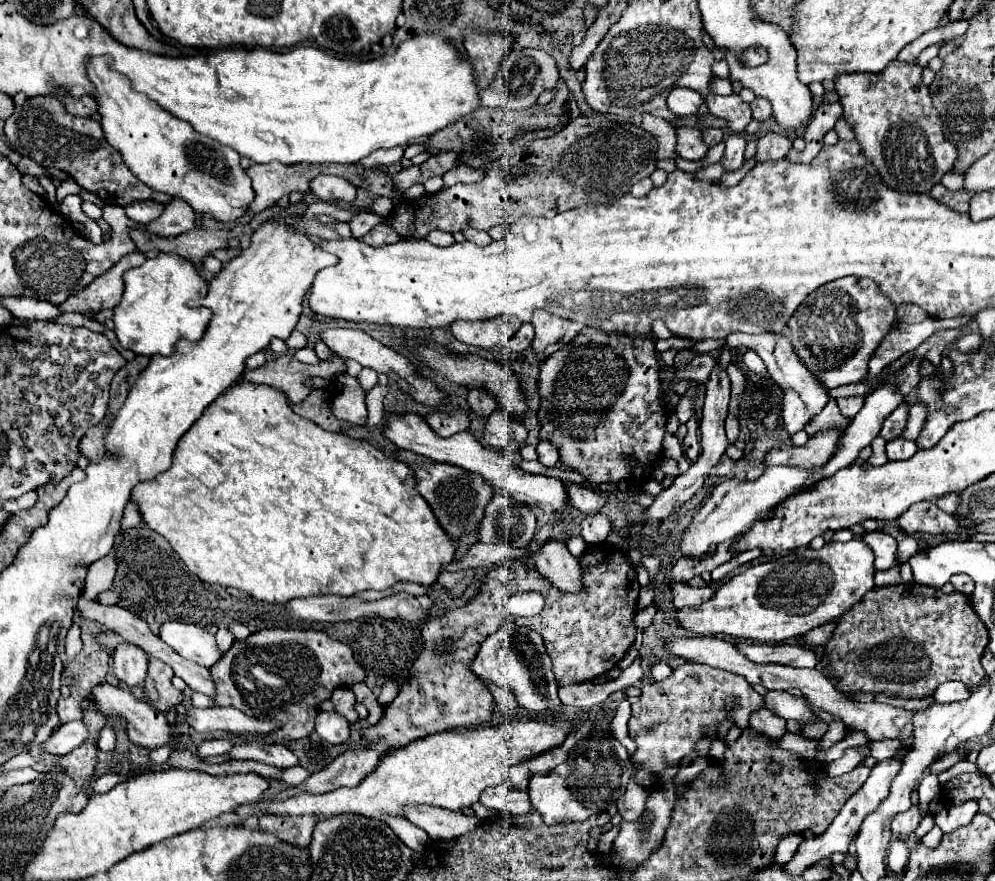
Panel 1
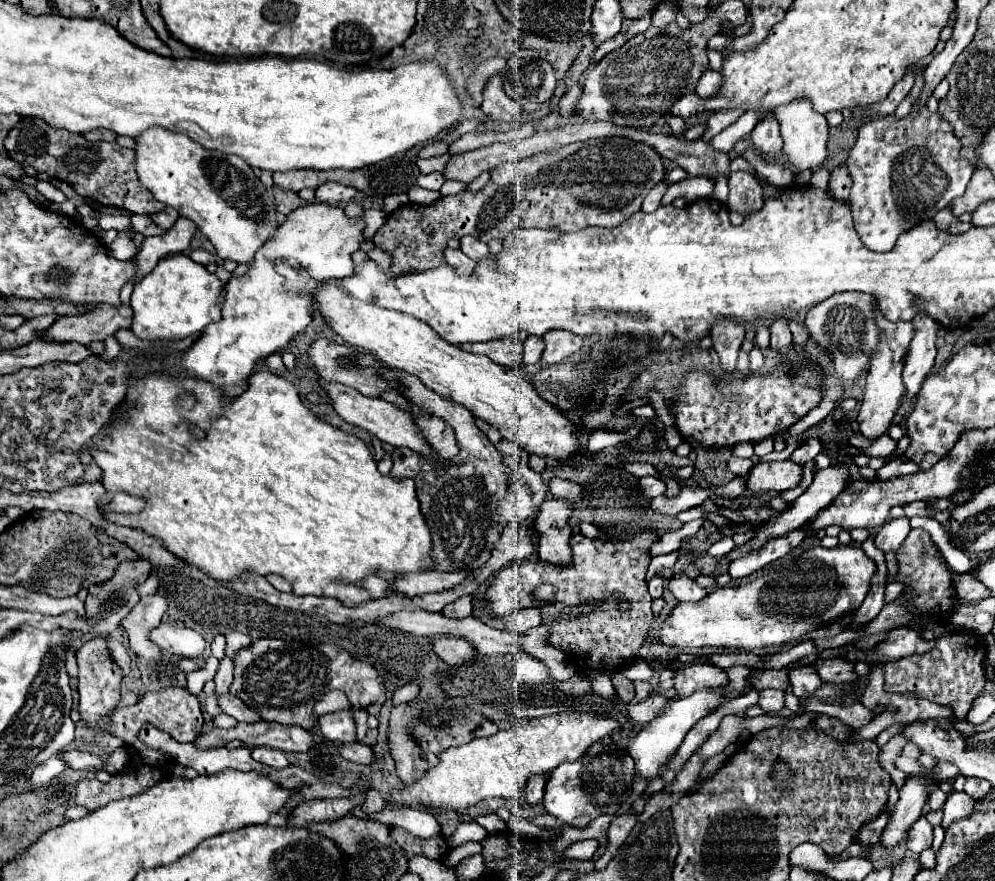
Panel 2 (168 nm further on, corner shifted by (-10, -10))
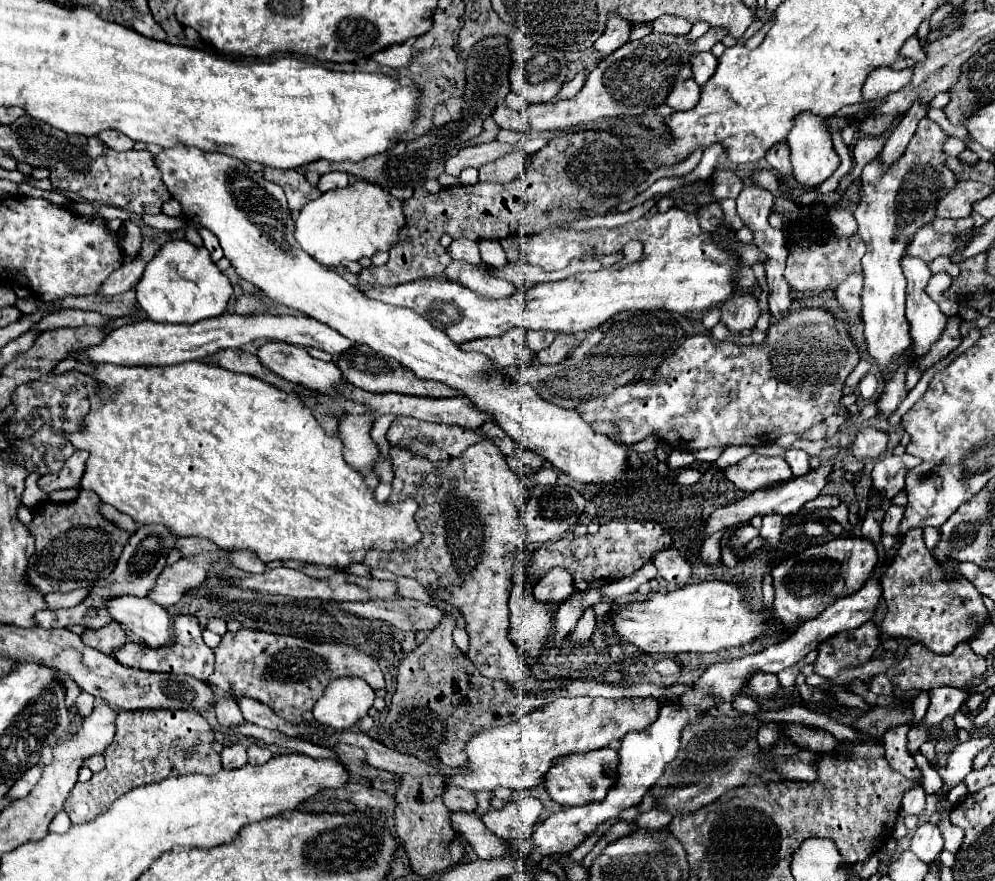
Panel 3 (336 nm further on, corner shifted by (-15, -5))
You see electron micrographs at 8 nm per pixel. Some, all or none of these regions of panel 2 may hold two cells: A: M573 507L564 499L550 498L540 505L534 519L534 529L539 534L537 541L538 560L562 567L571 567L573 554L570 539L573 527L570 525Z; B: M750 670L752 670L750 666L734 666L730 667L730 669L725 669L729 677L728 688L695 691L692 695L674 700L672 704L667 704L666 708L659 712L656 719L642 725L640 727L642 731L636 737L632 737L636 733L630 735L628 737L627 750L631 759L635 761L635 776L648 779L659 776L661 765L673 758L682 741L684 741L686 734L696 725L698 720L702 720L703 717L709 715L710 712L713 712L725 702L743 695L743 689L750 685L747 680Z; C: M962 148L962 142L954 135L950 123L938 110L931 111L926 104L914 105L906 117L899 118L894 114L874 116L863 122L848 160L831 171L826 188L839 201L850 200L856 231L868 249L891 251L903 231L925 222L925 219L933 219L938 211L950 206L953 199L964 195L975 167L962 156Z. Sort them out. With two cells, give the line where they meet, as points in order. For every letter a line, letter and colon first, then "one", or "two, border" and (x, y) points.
A: one
B: one
C: two, border (845, 163), (852, 182), (849, 189), (849, 199)

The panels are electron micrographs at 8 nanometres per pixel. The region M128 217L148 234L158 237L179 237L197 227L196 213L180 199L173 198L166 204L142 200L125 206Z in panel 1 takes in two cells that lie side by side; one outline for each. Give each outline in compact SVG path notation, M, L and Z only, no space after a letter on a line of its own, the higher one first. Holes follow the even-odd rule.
M175 198L165 204L164 212L158 219L143 226L148 234L158 237L179 237L196 227L196 213L192 207Z
M149 200L135 201L125 206L128 217L132 218L135 223L139 223L139 226L158 219L164 212L164 208L165 204Z

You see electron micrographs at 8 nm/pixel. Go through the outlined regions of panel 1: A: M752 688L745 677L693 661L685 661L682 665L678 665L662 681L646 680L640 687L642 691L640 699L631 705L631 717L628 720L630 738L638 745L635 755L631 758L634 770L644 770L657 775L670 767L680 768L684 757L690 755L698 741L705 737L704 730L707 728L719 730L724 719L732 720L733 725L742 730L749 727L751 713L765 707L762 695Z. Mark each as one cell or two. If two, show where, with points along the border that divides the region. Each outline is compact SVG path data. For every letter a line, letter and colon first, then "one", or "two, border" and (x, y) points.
A: one

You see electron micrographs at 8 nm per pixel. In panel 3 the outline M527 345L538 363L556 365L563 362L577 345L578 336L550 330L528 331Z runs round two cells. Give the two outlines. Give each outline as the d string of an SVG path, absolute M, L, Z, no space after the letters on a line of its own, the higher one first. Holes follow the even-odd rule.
M536 330L526 333L527 345L533 354L539 353L544 348L548 348L555 341L556 337L558 337L558 332L550 330Z
M558 333L558 337L548 348L540 350L539 353L535 354L535 359L538 363L544 365L556 365L563 362L573 351L577 345L578 336L572 334Z

